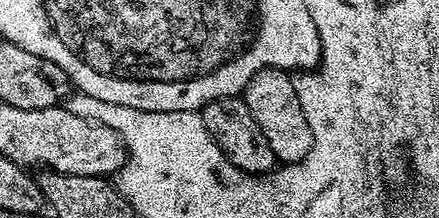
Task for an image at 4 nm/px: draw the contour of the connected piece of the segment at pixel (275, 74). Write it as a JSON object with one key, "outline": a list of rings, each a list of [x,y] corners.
{"outline":[[[266,67],[247,84],[242,93],[244,104],[254,114],[254,122],[258,122],[258,130],[262,130],[266,142],[270,142],[270,150],[281,165],[299,164],[312,149],[310,122],[306,122],[306,114],[302,114],[302,102],[298,102],[298,94],[294,90],[294,79],[287,71],[280,68]]]}

